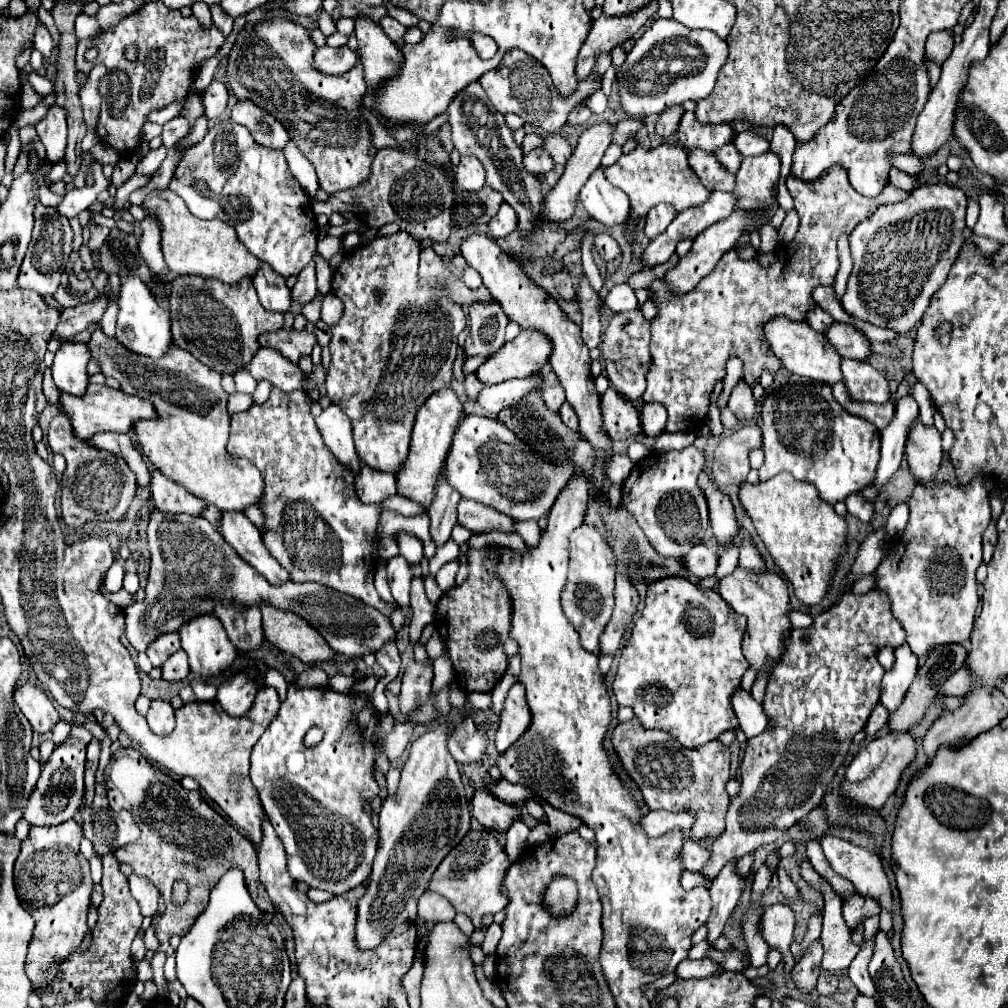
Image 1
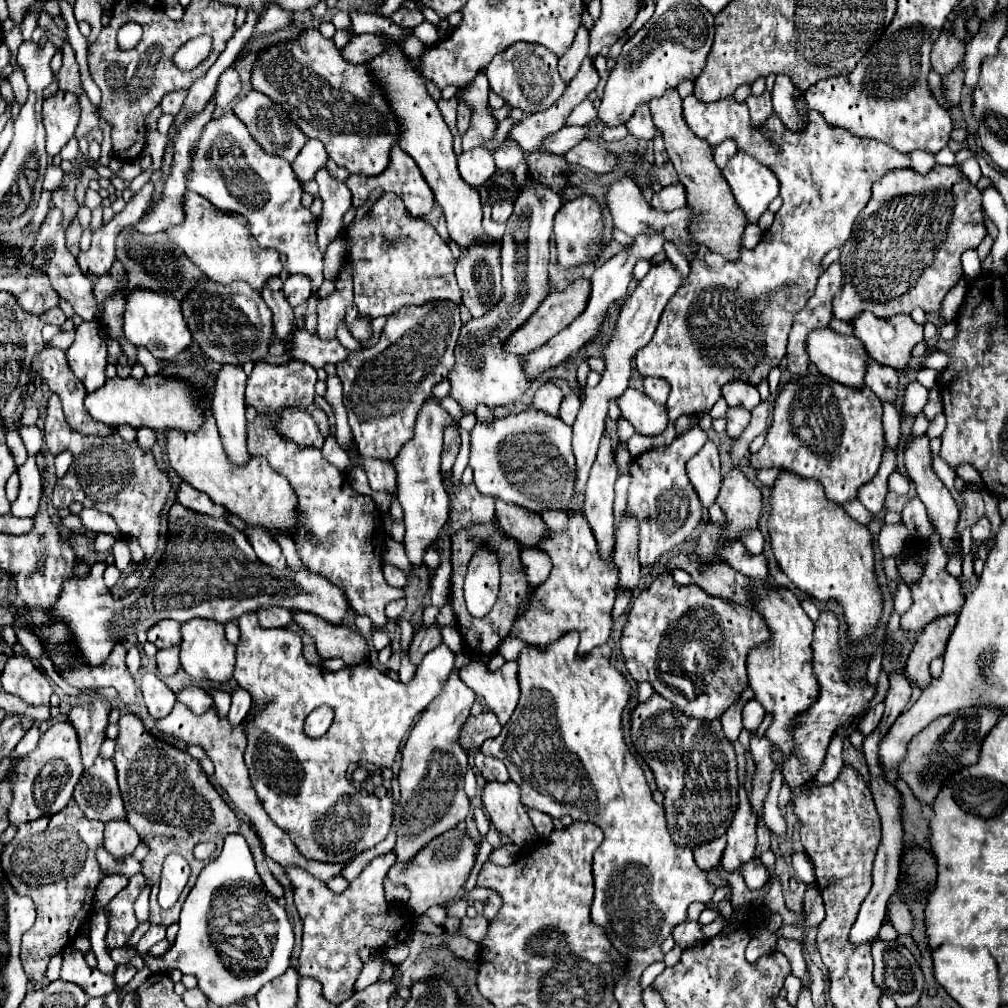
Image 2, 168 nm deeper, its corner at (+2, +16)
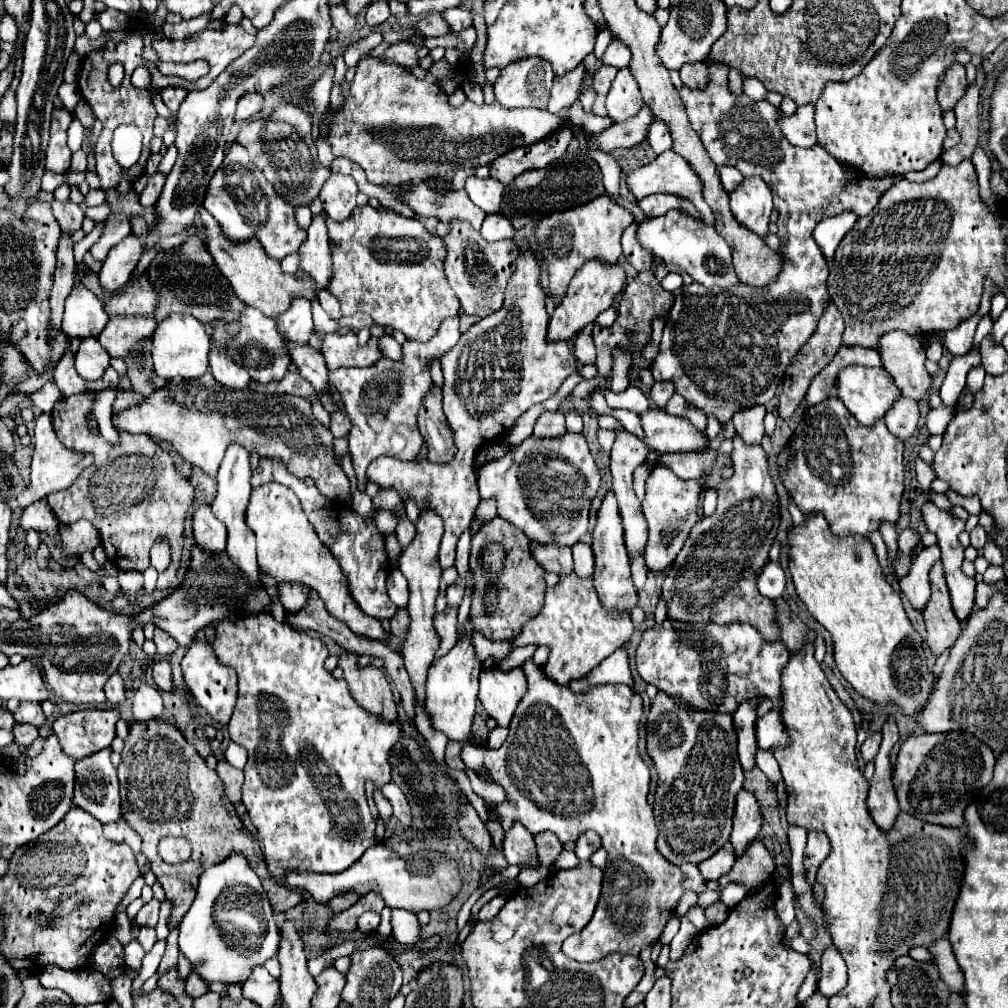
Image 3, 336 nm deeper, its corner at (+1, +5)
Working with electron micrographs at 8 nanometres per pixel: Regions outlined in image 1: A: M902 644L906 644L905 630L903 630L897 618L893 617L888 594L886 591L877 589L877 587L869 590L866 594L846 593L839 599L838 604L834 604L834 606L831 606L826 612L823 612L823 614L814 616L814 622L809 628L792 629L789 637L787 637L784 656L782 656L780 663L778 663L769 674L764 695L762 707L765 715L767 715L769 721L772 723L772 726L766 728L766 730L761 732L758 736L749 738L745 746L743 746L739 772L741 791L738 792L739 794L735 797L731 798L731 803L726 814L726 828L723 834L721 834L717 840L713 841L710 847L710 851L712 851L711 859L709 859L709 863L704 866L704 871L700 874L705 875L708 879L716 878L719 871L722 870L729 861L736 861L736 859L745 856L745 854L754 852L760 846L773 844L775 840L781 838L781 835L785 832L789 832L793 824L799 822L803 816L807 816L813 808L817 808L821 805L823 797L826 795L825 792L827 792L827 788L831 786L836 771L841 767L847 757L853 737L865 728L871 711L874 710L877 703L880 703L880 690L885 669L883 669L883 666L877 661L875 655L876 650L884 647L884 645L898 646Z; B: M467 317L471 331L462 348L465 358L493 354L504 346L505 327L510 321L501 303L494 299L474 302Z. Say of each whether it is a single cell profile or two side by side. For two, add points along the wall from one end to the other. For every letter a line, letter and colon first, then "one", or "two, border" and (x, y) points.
A: one
B: one

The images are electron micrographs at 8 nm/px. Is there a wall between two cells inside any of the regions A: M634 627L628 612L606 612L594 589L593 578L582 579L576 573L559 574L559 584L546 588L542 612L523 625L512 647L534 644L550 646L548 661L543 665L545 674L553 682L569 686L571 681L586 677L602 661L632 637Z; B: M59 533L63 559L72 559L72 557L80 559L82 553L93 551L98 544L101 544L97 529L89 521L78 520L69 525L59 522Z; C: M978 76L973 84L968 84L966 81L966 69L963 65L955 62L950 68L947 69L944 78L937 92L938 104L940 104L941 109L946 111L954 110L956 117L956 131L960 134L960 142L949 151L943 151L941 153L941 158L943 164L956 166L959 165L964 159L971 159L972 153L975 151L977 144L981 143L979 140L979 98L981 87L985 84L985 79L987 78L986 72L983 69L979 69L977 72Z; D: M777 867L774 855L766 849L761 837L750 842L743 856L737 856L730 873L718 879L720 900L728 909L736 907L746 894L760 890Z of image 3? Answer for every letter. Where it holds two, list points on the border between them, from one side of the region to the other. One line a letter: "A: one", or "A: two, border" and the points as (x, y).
A: one
B: one
C: two, border (969, 85), (955, 104), (954, 109)
D: two, border (721, 890), (730, 881), (737, 881), (745, 887), (747, 893)

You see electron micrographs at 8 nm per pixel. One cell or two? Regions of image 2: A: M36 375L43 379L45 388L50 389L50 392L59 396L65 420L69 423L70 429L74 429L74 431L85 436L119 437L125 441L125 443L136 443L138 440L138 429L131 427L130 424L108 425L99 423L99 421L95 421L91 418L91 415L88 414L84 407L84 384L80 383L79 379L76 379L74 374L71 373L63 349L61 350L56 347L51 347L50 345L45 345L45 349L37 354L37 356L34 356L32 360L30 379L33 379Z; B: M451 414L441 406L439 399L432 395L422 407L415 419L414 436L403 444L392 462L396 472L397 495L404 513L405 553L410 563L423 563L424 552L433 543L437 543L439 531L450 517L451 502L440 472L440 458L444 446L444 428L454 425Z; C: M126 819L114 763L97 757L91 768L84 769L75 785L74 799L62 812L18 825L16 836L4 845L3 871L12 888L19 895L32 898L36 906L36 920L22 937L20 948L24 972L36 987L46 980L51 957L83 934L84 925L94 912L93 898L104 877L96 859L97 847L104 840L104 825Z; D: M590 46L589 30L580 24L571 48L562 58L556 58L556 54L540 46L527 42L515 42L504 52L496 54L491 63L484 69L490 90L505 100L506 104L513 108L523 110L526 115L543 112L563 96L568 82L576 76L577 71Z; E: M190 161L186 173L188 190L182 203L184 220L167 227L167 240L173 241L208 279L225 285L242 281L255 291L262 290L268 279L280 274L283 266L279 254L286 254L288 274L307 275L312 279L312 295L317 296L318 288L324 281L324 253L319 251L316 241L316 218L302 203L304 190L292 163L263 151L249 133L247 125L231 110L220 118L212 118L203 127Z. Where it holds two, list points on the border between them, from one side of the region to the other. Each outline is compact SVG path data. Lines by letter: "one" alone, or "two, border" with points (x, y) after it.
A: one
B: one
C: two, border (74, 798), (79, 810), (88, 819), (96, 819), (103, 825)
D: two, border (558, 58), (558, 73), (567, 83)
E: two, border (188, 189), (220, 209), (239, 213), (246, 220), (251, 237), (262, 248), (280, 253)

